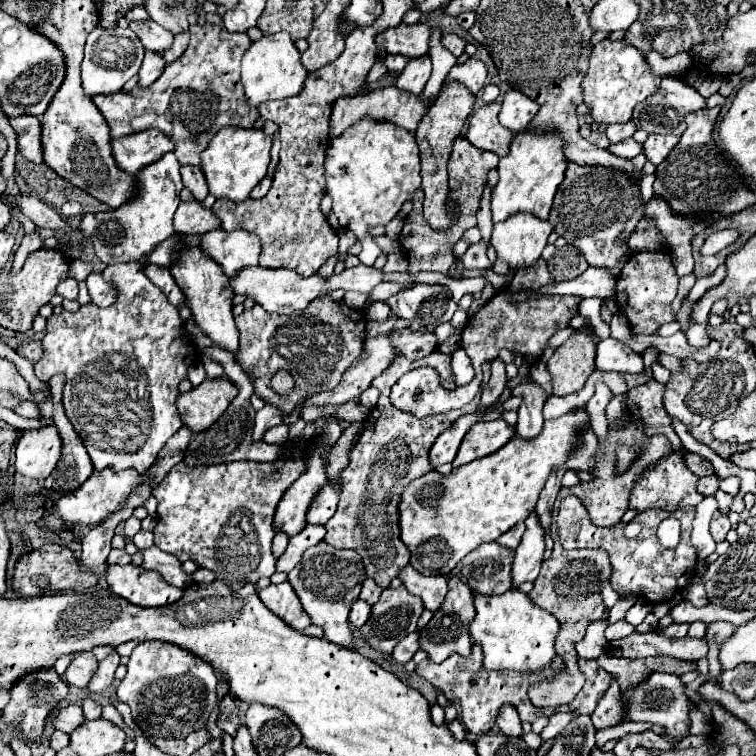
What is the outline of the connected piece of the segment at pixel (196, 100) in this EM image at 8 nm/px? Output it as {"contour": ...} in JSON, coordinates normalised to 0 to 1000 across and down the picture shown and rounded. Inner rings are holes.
{"contour":[[[280,30],[251,33],[249,41],[251,57],[246,70],[220,86],[217,97],[198,115],[180,112],[175,120],[122,126],[122,134],[146,165],[151,184],[206,168],[233,187],[230,205],[241,218],[265,221],[265,202],[275,194],[288,171],[299,165],[336,168],[344,152],[325,139],[317,107],[317,83],[333,60],[331,49],[325,44],[304,44],[294,33]]]}

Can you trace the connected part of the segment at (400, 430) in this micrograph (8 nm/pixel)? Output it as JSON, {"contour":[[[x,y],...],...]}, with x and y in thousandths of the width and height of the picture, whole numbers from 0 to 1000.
{"contour":[[[582,464],[571,467],[569,472],[550,475],[545,480],[537,472],[526,470],[516,480],[516,485],[492,504],[492,509],[503,515],[503,528],[489,554],[481,557],[481,573],[476,575],[474,589],[463,599],[460,620],[452,623],[452,649],[450,649],[447,673],[429,694],[434,702],[429,716],[434,721],[442,721],[444,726],[466,726],[474,734],[479,734],[484,761],[495,766],[505,779],[511,779],[516,769],[526,763],[529,753],[534,753],[542,742],[542,729],[529,716],[529,700],[526,700],[526,663],[532,647],[550,631],[558,631],[561,626],[571,623],[571,615],[566,610],[566,597],[574,589],[577,578],[585,570],[590,570],[608,549],[624,546],[635,533],[635,525],[627,525],[611,541],[587,549],[569,549],[563,554],[553,554],[542,546],[524,544],[513,528],[516,515],[537,491],[548,485],[579,488],[585,512],[601,515],[595,470],[587,470]]]}

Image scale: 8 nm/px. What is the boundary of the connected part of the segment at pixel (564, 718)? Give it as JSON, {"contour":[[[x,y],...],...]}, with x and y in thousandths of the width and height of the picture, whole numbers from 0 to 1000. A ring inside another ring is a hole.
{"contour":[[[754,940],[754,943],[735,943],[735,946],[730,946],[728,948],[728,956],[722,959],[722,964],[714,970],[714,975],[717,975],[717,980],[725,980],[725,978],[733,978],[757,951],[762,948],[762,943],[759,940]]]}

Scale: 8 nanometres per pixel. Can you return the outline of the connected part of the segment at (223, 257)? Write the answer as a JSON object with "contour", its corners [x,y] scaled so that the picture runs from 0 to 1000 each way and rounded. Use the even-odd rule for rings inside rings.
{"contour":[[[286,303],[265,316],[265,329],[275,335],[302,366],[312,366],[323,353],[341,351],[344,313],[325,306],[296,306]]]}

